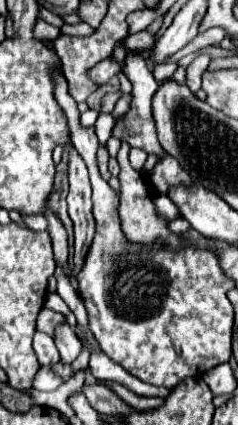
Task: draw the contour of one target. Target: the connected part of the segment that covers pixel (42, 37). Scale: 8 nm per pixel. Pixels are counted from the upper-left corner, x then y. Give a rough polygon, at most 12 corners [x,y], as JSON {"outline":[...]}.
{"outline":[[37,18],[34,38],[40,42],[54,40],[60,29]]}

